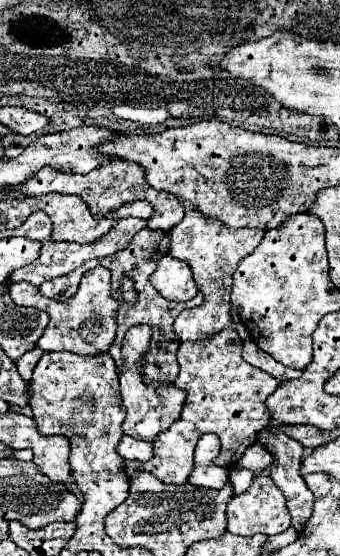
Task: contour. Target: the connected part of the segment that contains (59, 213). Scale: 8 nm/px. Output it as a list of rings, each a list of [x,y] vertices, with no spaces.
[[[44,194],[44,196],[38,196],[38,208],[48,208],[48,216],[52,220],[52,240],[64,240],[64,242],[78,242],[78,244],[90,244],[98,238],[102,238],[104,234],[108,234],[108,230],[114,226],[114,220],[118,218],[137,217],[142,219],[149,219],[154,212],[151,204],[146,202],[134,202],[130,204],[134,207],[125,207],[123,205],[118,210],[112,210],[110,214],[106,216],[100,216],[100,218],[94,218],[90,214],[90,208],[86,206],[84,200],[80,200],[78,196],[68,196],[68,194]]]

